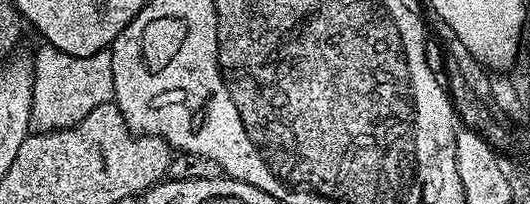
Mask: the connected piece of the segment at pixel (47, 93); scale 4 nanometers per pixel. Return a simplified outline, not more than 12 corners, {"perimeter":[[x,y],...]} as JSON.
{"perimeter":[[43,44],[30,127],[72,129],[114,99],[112,55]]}

